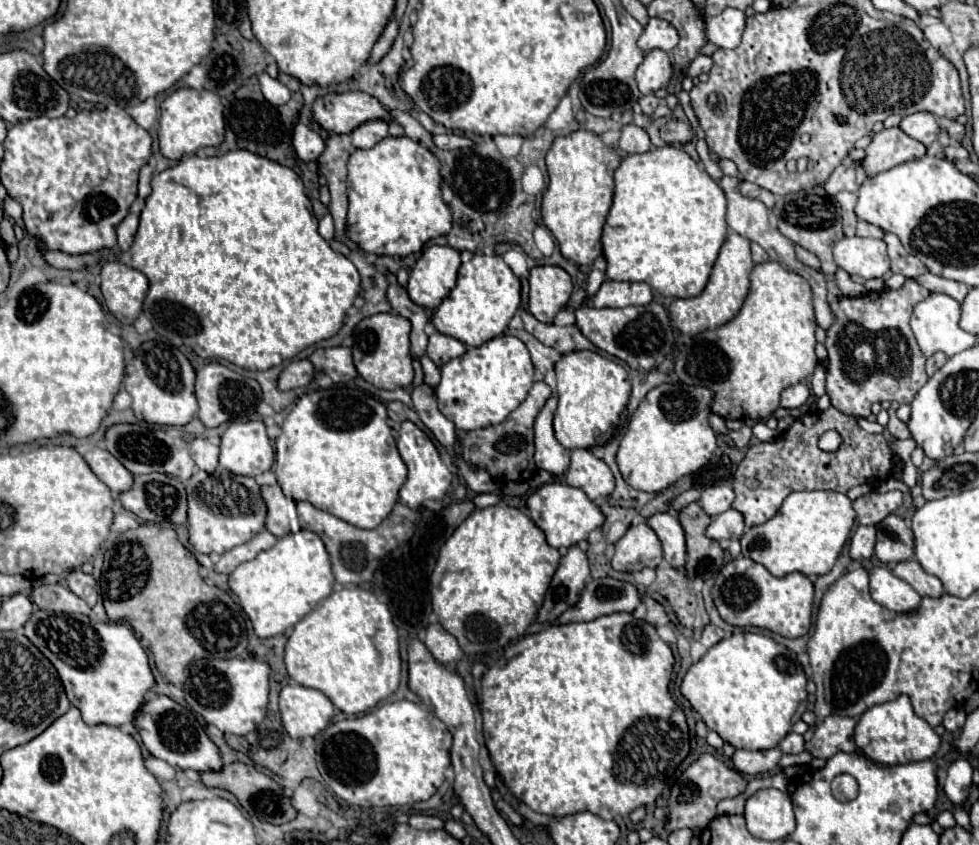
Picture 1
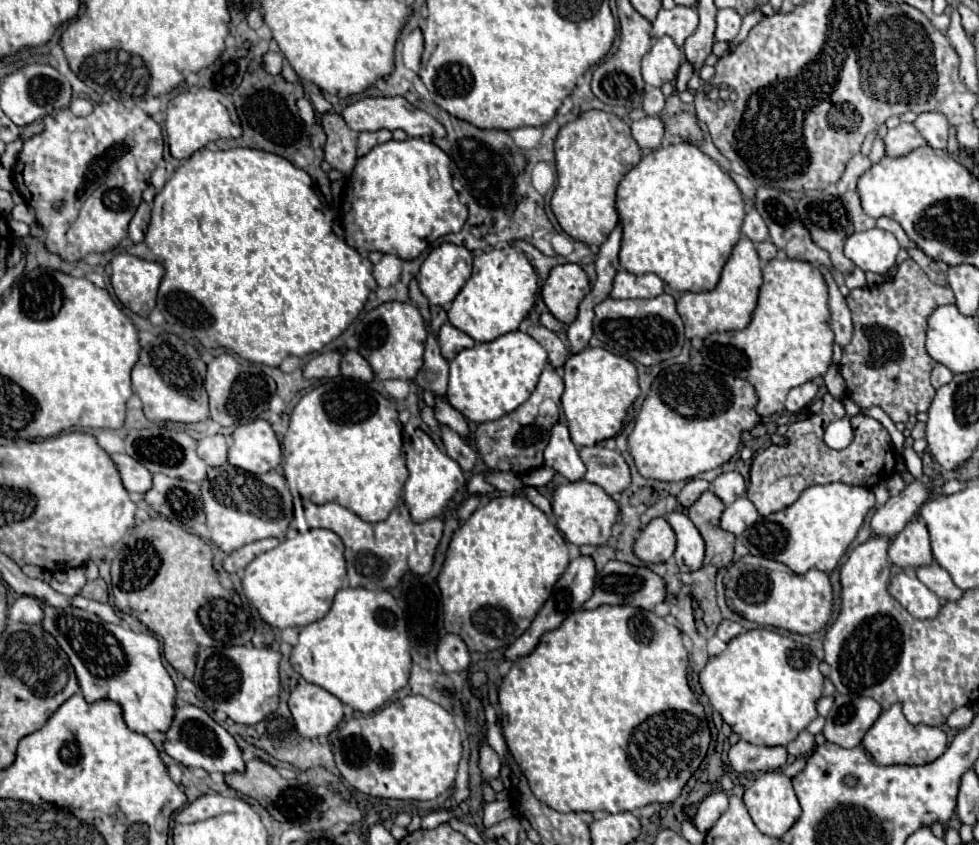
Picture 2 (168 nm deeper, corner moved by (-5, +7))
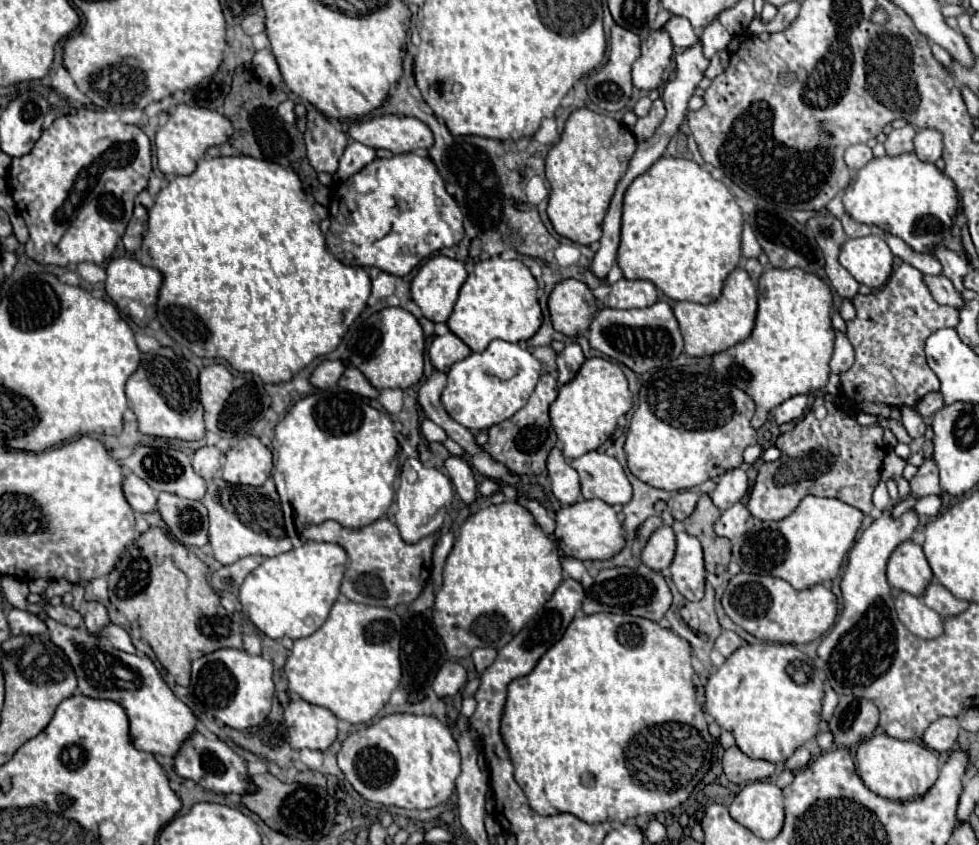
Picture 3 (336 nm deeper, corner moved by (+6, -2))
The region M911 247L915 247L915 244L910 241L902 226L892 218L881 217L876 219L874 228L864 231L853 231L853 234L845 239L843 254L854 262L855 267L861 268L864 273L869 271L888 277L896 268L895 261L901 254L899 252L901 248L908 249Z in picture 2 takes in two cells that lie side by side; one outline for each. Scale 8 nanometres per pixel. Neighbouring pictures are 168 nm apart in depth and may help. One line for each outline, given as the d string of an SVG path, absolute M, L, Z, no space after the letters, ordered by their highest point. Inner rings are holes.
M881 217L876 219L875 228L891 232L891 234L896 237L896 240L898 240L898 243L903 249L915 247L915 244L910 241L910 238L908 238L906 232L904 232L904 229L902 229L902 226L900 226L900 224L898 224L898 222L892 218Z
M874 227L870 230L853 231L853 234L845 239L843 254L854 262L855 267L861 268L864 273L869 271L888 277L896 268L895 261L901 254L900 250L901 246L898 240L891 232Z

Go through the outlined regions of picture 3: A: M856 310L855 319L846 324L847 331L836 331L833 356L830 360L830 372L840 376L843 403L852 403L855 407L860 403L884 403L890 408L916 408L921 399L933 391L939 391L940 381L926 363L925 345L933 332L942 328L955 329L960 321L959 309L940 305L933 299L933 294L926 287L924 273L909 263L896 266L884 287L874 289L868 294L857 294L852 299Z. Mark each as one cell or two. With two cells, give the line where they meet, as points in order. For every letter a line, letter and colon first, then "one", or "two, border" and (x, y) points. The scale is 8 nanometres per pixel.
A: two, border (846, 333), (846, 337), (854, 351), (854, 359), (849, 368), (839, 375)

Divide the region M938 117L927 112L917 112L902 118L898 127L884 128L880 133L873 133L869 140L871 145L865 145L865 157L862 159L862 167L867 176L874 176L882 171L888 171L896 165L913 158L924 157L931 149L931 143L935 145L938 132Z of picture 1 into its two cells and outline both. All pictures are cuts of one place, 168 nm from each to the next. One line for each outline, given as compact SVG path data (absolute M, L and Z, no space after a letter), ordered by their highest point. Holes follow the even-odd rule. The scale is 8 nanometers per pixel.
M917 112L902 118L899 127L906 135L931 149L931 143L935 145L940 130L937 121L938 117L931 113Z
M899 126L873 133L869 140L872 139L869 147L865 145L866 155L862 159L862 167L867 176L888 171L913 158L924 157L930 151L923 143L906 135Z

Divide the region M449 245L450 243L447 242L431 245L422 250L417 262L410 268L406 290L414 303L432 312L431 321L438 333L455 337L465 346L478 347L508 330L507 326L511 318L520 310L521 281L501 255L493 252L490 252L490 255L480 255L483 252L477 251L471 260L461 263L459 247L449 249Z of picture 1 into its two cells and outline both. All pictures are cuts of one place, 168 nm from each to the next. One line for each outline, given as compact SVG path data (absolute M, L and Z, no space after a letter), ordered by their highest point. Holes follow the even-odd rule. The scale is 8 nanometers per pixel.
M447 242L424 248L415 265L410 268L409 282L406 286L409 298L429 312L436 310L457 284L458 272L462 265L460 249L457 246L456 249L449 249L449 245Z
M477 251L471 260L462 263L455 288L431 313L431 321L438 333L455 337L465 346L471 347L478 347L504 334L521 304L520 278L511 271L501 255L493 252L480 255L482 253Z

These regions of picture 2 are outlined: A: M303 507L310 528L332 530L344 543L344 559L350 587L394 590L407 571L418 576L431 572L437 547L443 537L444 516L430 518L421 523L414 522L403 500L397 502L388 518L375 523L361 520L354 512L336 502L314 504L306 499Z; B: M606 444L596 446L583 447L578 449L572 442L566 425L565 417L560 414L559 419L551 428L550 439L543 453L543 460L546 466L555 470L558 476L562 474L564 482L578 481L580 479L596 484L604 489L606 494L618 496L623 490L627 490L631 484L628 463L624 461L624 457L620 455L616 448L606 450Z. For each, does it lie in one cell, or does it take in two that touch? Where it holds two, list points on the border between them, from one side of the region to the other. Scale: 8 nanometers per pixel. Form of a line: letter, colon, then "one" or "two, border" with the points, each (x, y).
A: one
B: two, border (579, 449), (579, 458), (585, 466), (583, 478)

